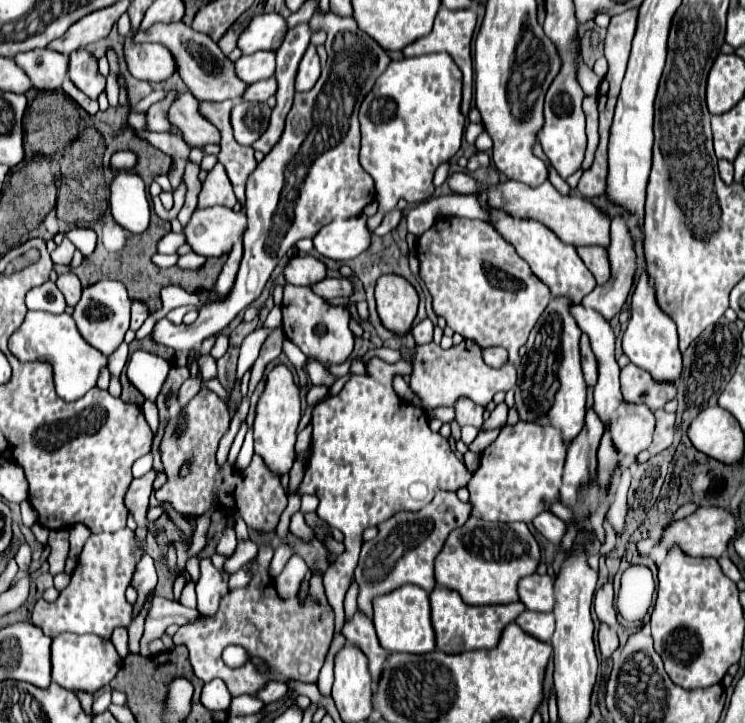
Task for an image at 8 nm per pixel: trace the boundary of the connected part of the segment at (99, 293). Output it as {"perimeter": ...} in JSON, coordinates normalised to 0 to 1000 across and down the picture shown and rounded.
{"perimeter":[[[138,387],[117,396],[98,432],[109,465],[141,492],[149,492],[165,473],[165,465],[173,456],[173,437],[176,437],[176,412],[170,407],[170,398],[168,393],[152,387]]]}

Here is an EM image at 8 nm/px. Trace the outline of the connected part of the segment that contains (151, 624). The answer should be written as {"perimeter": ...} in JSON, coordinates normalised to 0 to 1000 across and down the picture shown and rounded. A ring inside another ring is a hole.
{"perimeter":[[[208,827],[205,841],[195,855],[195,874],[188,885],[188,906],[195,910],[204,907],[200,891],[219,880],[219,866],[230,866],[230,863],[246,866],[248,860],[254,860],[264,852],[267,852],[264,844],[254,844],[254,841],[243,838],[240,833],[232,833],[224,827]]]}

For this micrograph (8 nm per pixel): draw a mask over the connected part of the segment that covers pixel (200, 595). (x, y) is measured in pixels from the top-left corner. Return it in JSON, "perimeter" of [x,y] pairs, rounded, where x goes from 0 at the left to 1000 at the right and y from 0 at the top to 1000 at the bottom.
{"perimeter":[[[267,772],[267,805],[264,805],[264,844],[272,849],[286,849],[294,838],[294,827],[305,819],[305,805],[283,780],[281,772]]]}

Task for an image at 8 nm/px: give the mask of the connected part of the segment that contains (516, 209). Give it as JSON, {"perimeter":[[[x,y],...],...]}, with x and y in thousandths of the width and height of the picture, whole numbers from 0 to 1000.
{"perimeter":[[[613,238],[613,241],[603,243],[600,252],[603,252],[603,257],[611,268],[651,268],[656,274],[659,285],[672,288],[672,290],[683,293],[686,299],[726,304],[734,315],[740,315],[761,337],[769,337],[769,340],[796,340],[796,337],[801,337],[801,340],[809,340],[809,343],[817,340],[817,307],[820,307],[817,296],[812,296],[796,279],[791,279],[780,271],[753,268],[737,249],[729,252],[726,257],[721,257],[721,260],[710,260],[707,254],[681,249],[681,252],[672,252],[670,257],[664,257],[664,260],[662,257],[648,257],[648,266],[643,266],[646,257],[630,241],[621,241],[621,238]]]}

